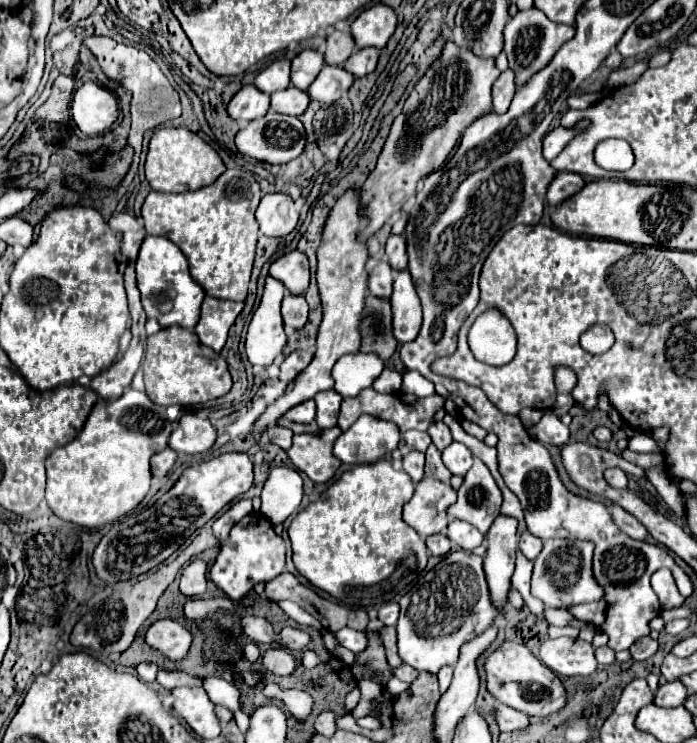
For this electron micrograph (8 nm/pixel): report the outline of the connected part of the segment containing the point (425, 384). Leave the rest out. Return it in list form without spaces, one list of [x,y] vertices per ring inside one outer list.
[[[407,371],[403,375],[403,387],[401,387],[403,393],[411,393],[415,397],[429,397],[429,395],[435,395],[435,389],[431,385],[431,381],[427,379],[421,379],[417,371]]]

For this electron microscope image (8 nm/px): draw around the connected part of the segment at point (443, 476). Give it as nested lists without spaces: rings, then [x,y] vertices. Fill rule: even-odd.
[[[429,445],[427,449],[427,463],[425,463],[425,477],[435,477],[443,483],[449,483],[451,473],[441,461],[441,451],[435,445]]]

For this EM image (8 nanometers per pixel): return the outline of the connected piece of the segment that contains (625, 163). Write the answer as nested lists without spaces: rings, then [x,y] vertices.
[[[605,139],[595,149],[595,161],[609,171],[625,171],[633,167],[633,151],[627,141]]]

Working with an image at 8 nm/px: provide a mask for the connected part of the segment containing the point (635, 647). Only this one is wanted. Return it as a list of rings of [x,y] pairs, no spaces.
[[[641,637],[639,641],[635,641],[635,643],[631,645],[629,653],[631,653],[633,659],[645,661],[645,659],[649,659],[651,655],[655,655],[657,647],[659,647],[659,643],[657,643],[655,639],[651,639],[651,637]]]

